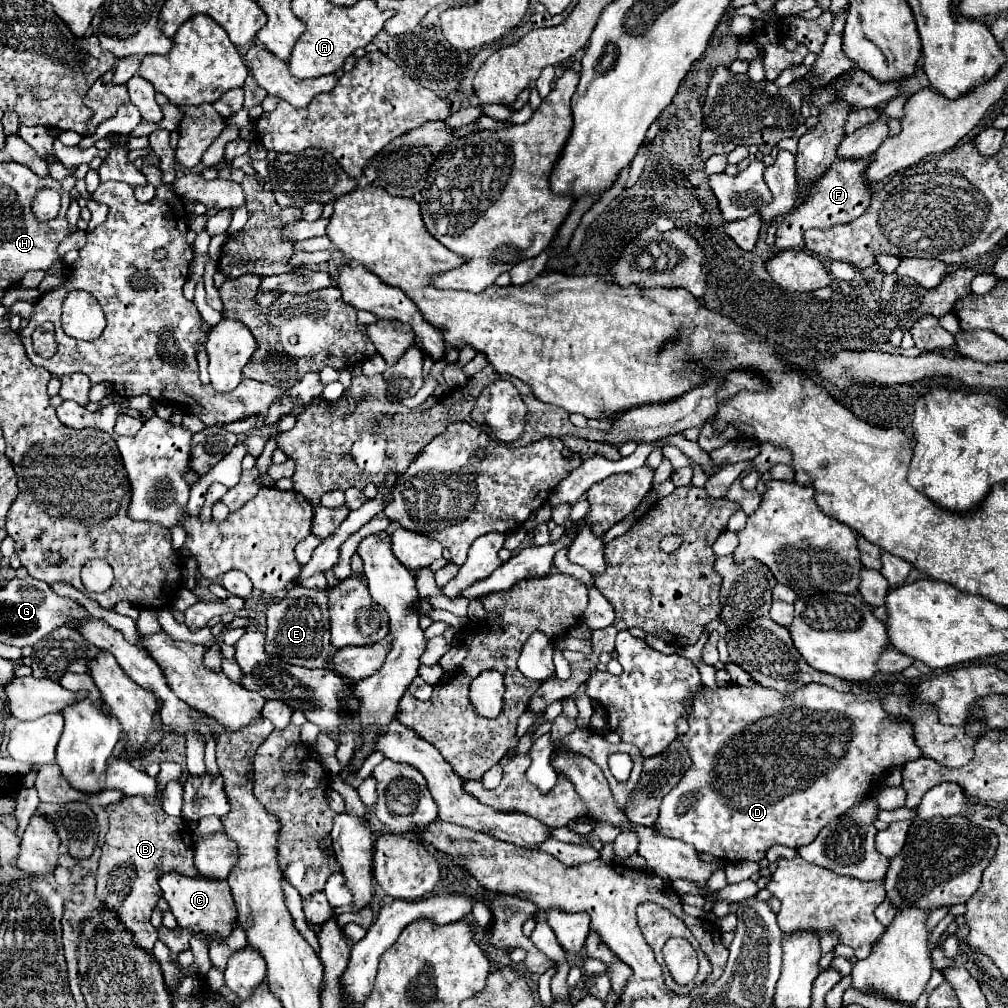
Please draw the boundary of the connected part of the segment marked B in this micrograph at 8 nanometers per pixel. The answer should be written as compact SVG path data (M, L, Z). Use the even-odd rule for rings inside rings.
M125 797L123 801L109 805L107 813L109 813L109 831L101 863L97 869L97 899L103 903L103 907L113 907L121 923L133 933L133 941L141 949L151 953L153 943L157 941L157 929L149 923L149 919L153 907L163 895L159 887L161 871L181 871L183 875L197 875L197 869L193 867L193 841L189 821L183 817L169 817L167 813L163 813L159 803L147 803L145 797Z

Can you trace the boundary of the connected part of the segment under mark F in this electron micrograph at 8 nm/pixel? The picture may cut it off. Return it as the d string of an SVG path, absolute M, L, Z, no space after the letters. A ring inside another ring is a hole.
M835 159L825 171L825 175L813 185L805 201L797 205L797 211L787 213L783 219L777 223L777 241L775 249L805 249L803 233L807 229L827 229L839 223L851 223L857 219L869 205L871 205L871 185L863 181L863 173L869 167L871 159Z

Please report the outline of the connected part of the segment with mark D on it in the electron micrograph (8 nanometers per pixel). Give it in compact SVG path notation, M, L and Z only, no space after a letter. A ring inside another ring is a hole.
M725 685L725 687L717 687L717 689L707 689L707 687L699 687L695 699L693 699L693 709L691 715L687 719L689 723L689 731L683 735L683 745L691 755L691 767L687 769L687 773L683 775L683 779L679 781L679 785L663 797L661 803L661 811L659 811L659 819L655 823L655 831L663 837L673 837L673 839L681 839L689 845L693 845L699 853L709 853L717 859L723 861L761 861L767 853L767 849L771 849L773 845L785 845L791 849L799 849L803 845L809 845L821 831L821 827L825 827L825 823L839 819L841 815L845 815L845 811L849 807L853 807L853 803L857 803L857 799L861 799L861 795L867 795L867 791L873 789L875 781L883 775L883 771L897 767L897 765L905 765L917 757L921 757L919 747L913 741L913 725L905 723L901 719L893 719L883 707L881 707L881 699L877 699L877 695L873 693L863 693L863 695L853 695L853 693L839 693L833 691L825 685L807 685L801 687L793 693L777 693L777 691L769 691L767 687L741 687L741 685Z

